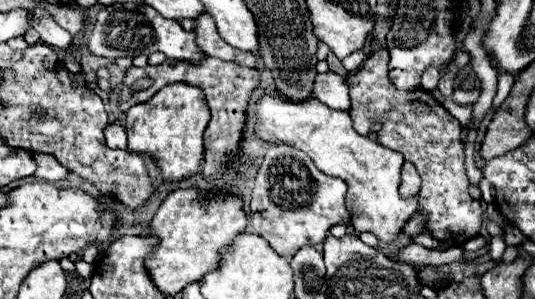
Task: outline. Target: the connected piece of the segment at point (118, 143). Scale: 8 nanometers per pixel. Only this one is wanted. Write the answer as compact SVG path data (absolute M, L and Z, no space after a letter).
M110 123L104 129L104 135L106 135L106 145L108 147L112 147L112 149L126 149L126 145L128 145L126 129L120 123Z

